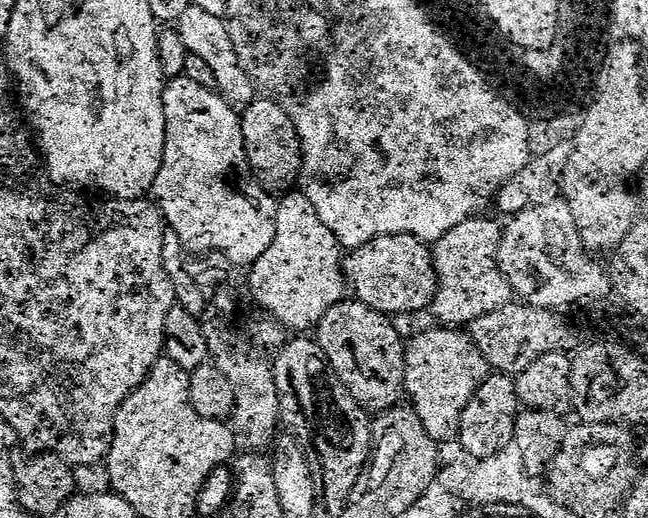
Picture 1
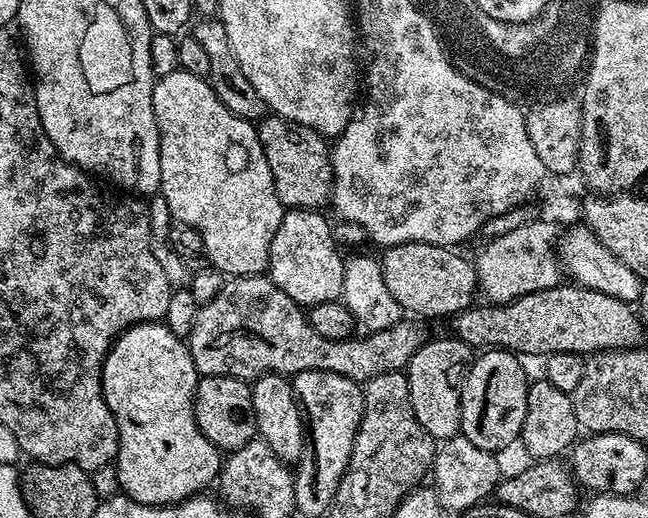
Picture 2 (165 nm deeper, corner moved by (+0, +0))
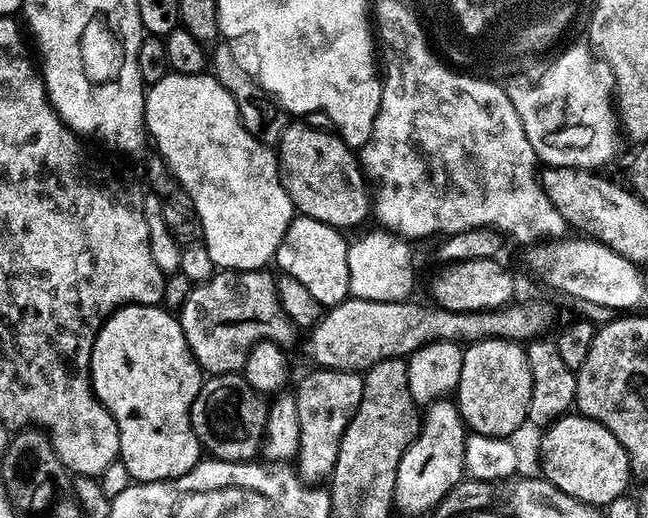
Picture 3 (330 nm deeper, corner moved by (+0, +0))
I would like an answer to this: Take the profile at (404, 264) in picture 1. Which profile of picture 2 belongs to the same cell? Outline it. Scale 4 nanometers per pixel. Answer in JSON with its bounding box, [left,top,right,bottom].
[379,242,478,317]

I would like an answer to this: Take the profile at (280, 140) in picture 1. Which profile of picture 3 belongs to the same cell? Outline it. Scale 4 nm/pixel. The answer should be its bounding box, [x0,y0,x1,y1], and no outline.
[278,122,370,230]

